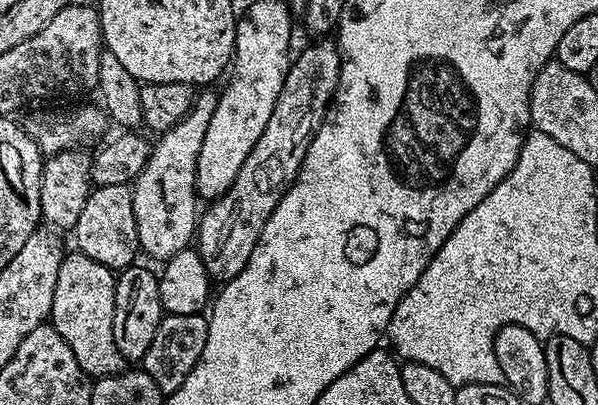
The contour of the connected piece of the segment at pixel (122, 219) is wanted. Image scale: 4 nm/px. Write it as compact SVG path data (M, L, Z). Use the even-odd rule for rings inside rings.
M130 185L96 186L85 200L85 208L81 208L81 216L77 216L77 224L73 228L78 253L97 260L97 264L108 266L113 272L122 272L136 261L135 254L140 253L137 236L137 220L133 216L133 196Z

